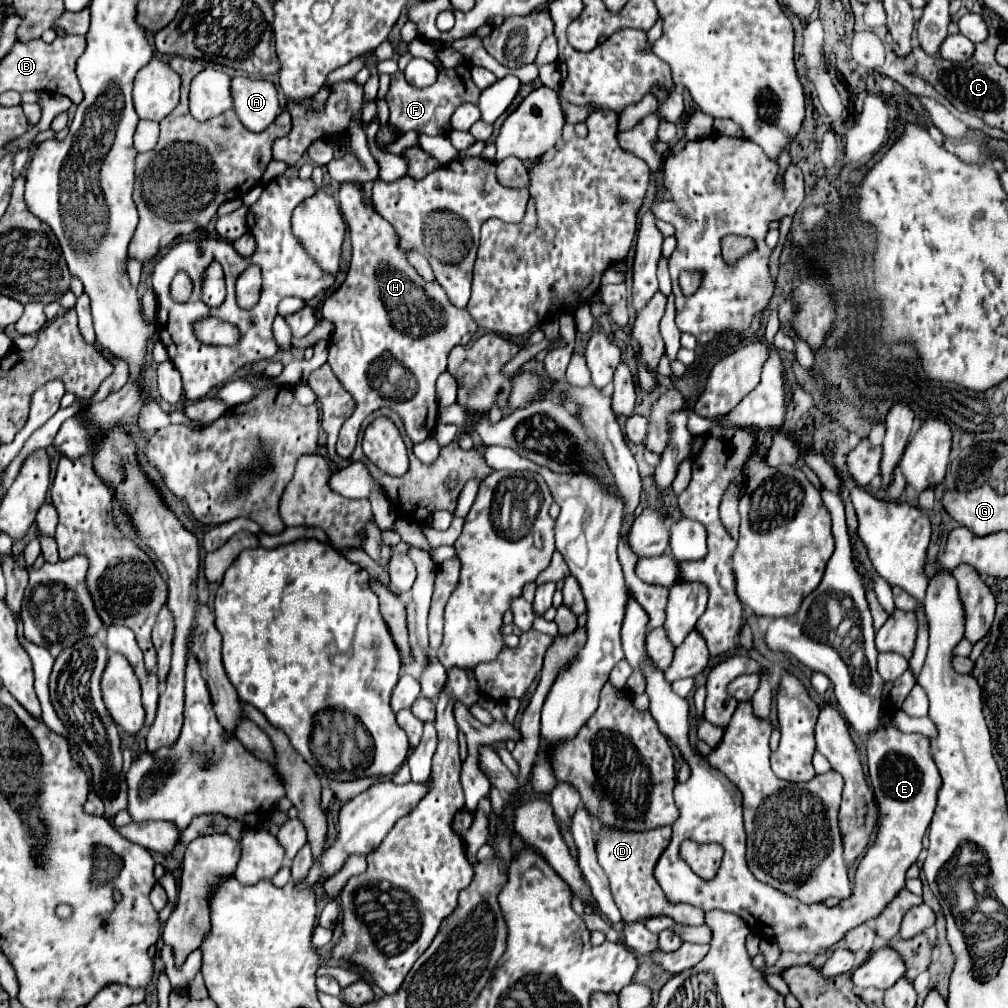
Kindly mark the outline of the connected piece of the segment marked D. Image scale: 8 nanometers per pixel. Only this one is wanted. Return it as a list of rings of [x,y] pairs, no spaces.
[[[596,827],[596,857],[598,865],[604,869],[614,903],[622,913],[624,923],[636,923],[658,915],[670,915],[678,923],[702,925],[704,913],[694,909],[692,905],[670,905],[660,889],[660,885],[652,877],[654,861],[658,861],[662,849],[666,849],[670,841],[670,827],[654,827],[650,831],[624,831],[612,827]]]

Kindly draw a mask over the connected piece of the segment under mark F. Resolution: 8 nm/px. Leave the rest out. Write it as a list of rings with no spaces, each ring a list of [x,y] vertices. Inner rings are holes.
[[[460,65],[458,69],[444,69],[438,75],[438,81],[426,89],[416,89],[406,80],[404,73],[398,71],[392,75],[392,83],[390,83],[390,91],[386,95],[386,103],[390,107],[390,117],[388,117],[388,125],[380,127],[376,141],[378,147],[384,149],[386,145],[394,143],[400,135],[404,135],[406,131],[418,131],[424,135],[446,135],[452,125],[450,125],[450,117],[456,111],[456,107],[464,105],[464,103],[478,103],[480,97],[480,89],[472,83],[472,79],[468,77],[468,65]]]

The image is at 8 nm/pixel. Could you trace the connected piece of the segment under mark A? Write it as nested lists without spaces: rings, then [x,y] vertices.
[[[234,77],[234,111],[250,131],[264,131],[280,113],[278,89],[272,81]]]

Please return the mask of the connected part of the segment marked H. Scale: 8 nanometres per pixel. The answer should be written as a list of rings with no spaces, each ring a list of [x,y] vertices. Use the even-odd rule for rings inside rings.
[[[354,191],[354,199],[340,199],[340,211],[352,239],[352,261],[344,283],[330,297],[326,297],[320,311],[324,319],[334,323],[334,335],[330,339],[328,355],[330,367],[356,401],[356,411],[344,423],[336,443],[336,451],[342,457],[350,457],[356,447],[356,437],[362,421],[380,407],[390,407],[402,417],[412,443],[420,443],[432,435],[438,415],[434,393],[436,379],[446,371],[450,349],[456,345],[468,345],[468,341],[478,331],[478,325],[466,309],[452,305],[438,281],[426,281],[418,275],[418,271],[408,263],[404,249],[400,247],[396,229],[374,209],[364,207],[358,191]]]

